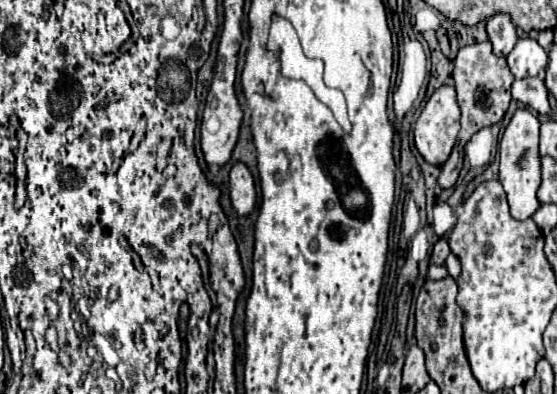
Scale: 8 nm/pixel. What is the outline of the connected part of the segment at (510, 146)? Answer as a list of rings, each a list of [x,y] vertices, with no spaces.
[[[517,109],[511,123],[507,125],[499,153],[501,153],[501,167],[499,167],[499,181],[507,193],[507,201],[511,207],[511,215],[519,221],[531,217],[539,207],[537,191],[541,185],[541,155],[539,155],[539,119],[527,111],[527,109]]]

